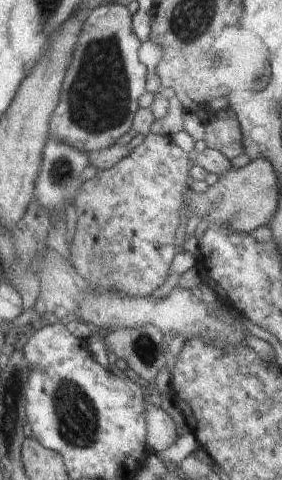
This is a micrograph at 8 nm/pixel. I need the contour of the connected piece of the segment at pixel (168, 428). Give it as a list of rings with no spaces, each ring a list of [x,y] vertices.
[[[152,390],[145,392],[145,419],[147,419],[147,446],[157,451],[171,447],[179,439],[177,424],[169,414],[159,406],[153,405],[154,393]]]

